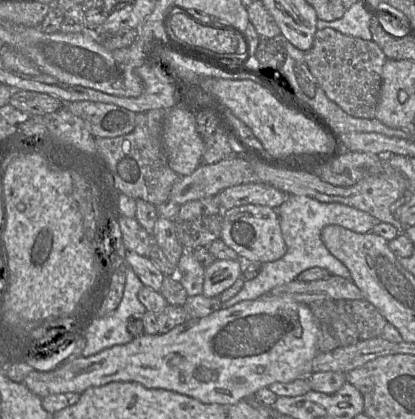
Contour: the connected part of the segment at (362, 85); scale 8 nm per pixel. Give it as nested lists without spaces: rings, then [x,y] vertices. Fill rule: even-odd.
[[[333,28],[317,30],[311,48],[304,51],[310,72],[330,100],[355,118],[373,119],[381,89],[386,55],[373,40],[345,35]]]

